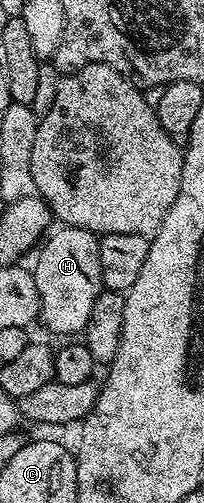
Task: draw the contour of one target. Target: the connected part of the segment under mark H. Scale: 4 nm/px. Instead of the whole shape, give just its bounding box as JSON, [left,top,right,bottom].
[33,226,104,336]

